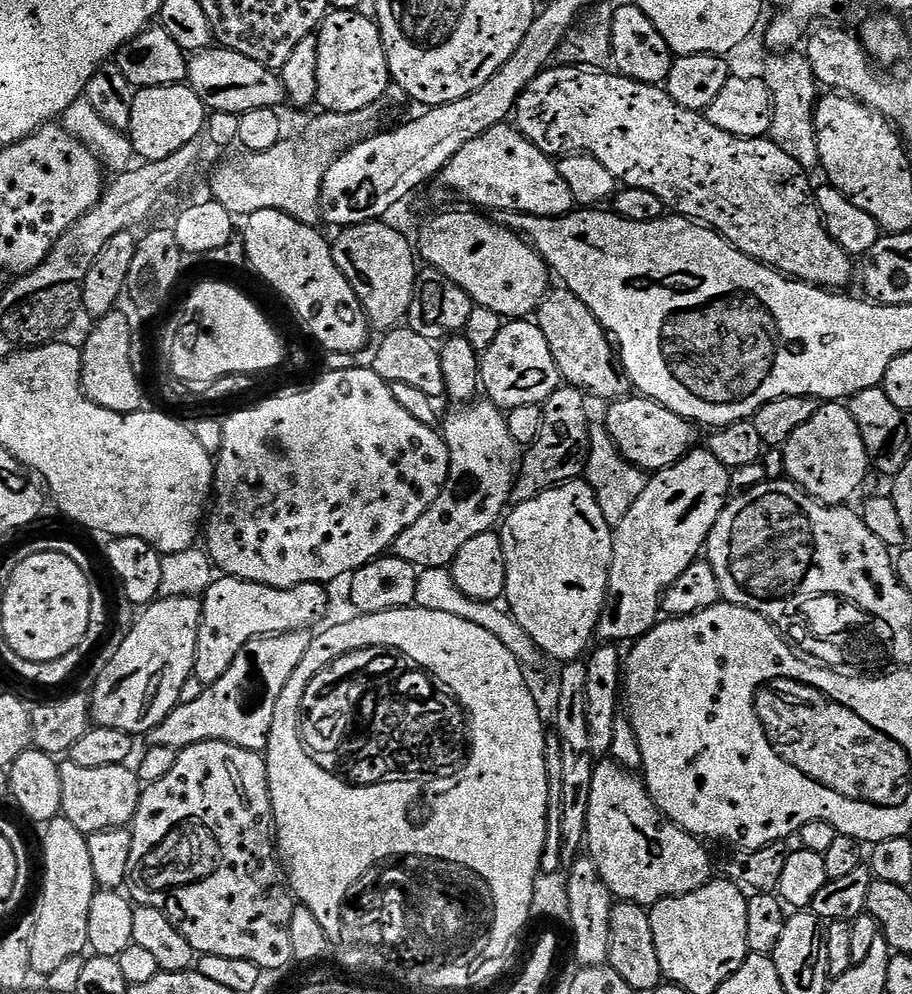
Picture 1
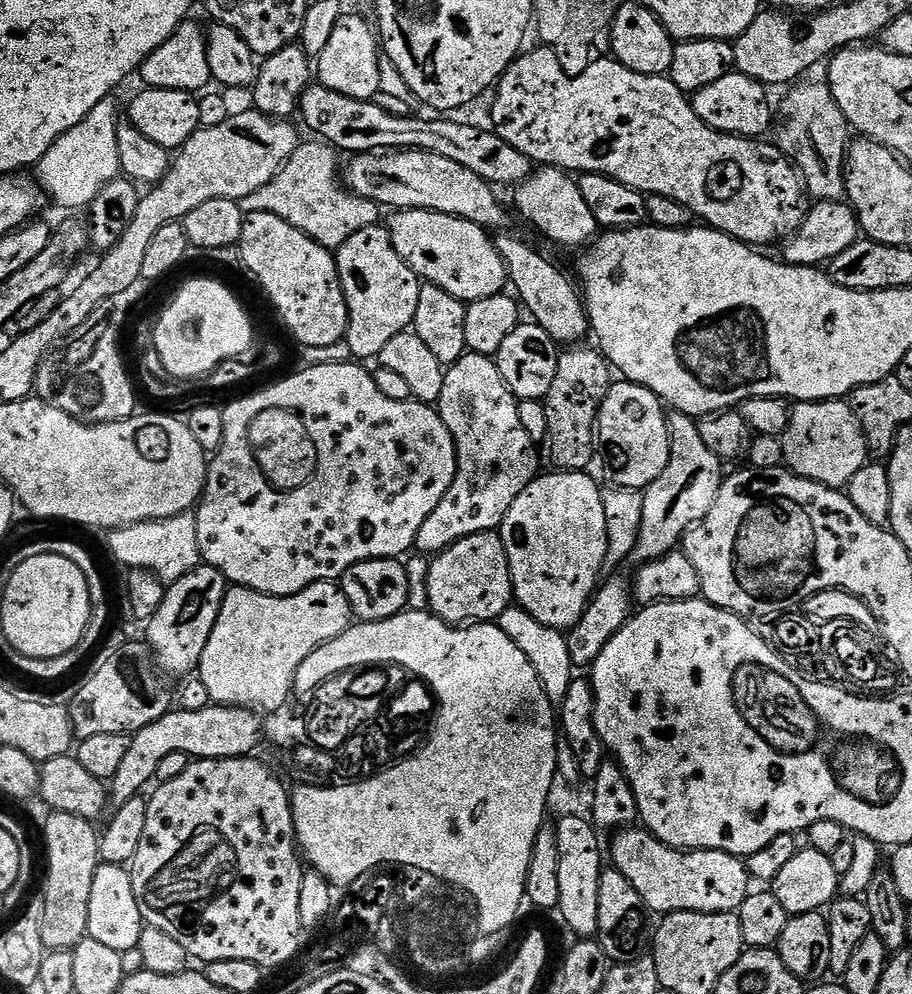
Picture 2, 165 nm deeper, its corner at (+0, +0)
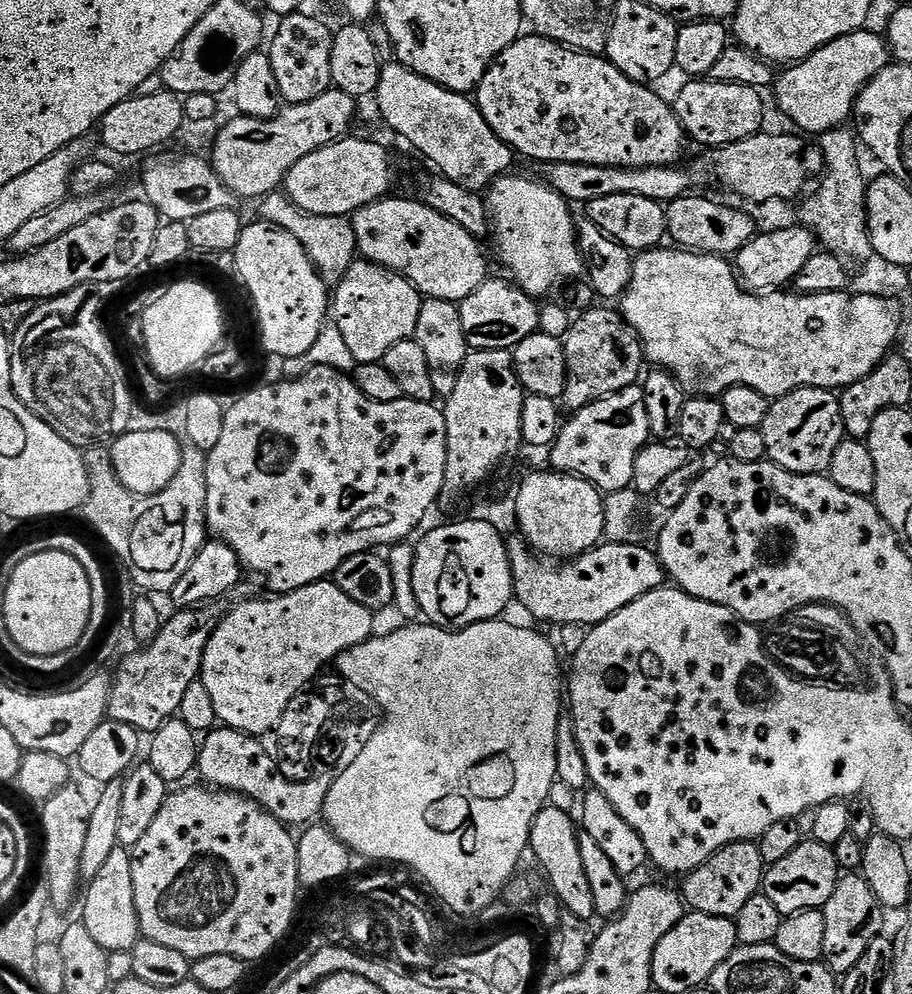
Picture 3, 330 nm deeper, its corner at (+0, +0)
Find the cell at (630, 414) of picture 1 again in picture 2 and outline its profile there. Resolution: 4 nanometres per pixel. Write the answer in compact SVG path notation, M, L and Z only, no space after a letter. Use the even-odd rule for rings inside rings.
M621 379L608 389L596 413L594 452L608 475L608 484L643 490L650 487L670 462L670 434L665 405L649 388Z

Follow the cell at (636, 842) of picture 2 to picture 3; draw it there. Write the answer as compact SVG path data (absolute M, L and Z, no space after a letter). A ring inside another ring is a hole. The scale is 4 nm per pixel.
M738 840L735 844L727 844L715 852L701 868L695 868L683 877L682 895L685 905L694 912L735 918L738 910L742 910L742 906L746 906L746 902L750 902L750 898L761 891L765 871L759 843Z

